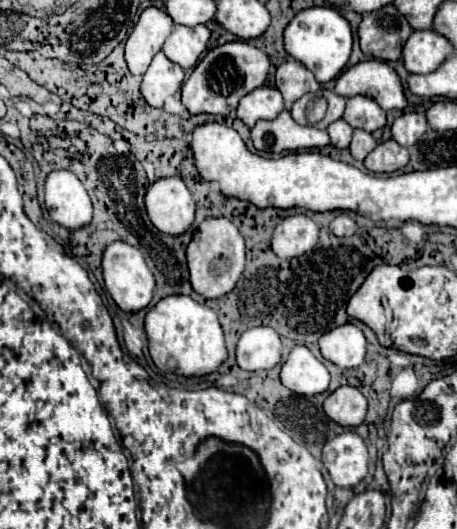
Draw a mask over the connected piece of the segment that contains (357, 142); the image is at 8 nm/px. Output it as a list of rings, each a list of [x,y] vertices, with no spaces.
[[[356,129],[354,135],[352,135],[352,143],[350,143],[348,149],[350,149],[350,153],[352,153],[354,159],[364,161],[366,155],[368,155],[376,145],[378,145],[378,143],[374,141],[374,137],[372,137],[370,133],[366,133],[366,131],[362,131],[362,129]]]

